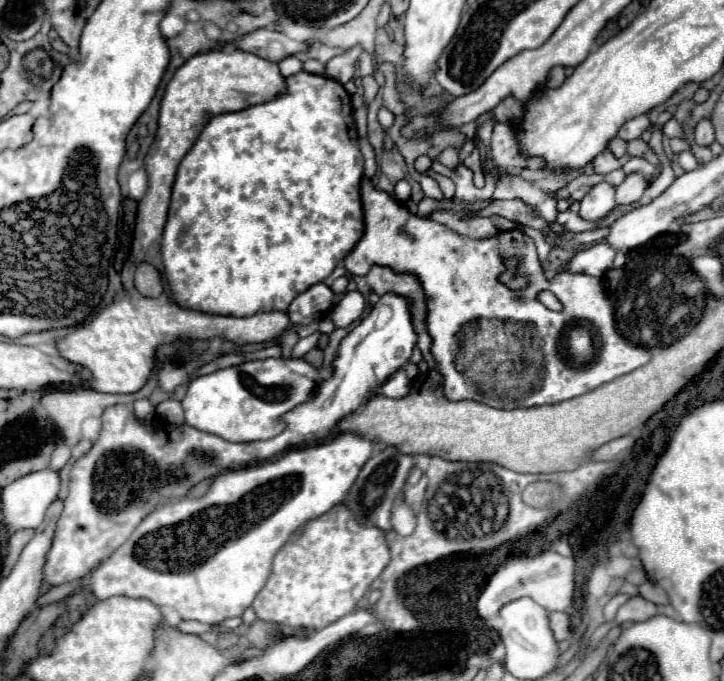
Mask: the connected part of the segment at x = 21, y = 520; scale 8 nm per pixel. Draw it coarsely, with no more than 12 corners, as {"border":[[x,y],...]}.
{"border":[[59,471],[29,473],[1,491],[5,535],[39,527]]}

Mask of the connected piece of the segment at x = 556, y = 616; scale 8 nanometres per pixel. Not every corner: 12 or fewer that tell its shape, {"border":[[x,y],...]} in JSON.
{"border":[[551,613],[549,627],[557,641],[571,637],[569,617]]}

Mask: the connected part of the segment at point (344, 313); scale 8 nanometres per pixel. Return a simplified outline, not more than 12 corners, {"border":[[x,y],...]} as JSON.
{"border":[[347,291],[331,309],[337,327],[347,327],[361,317],[365,297]]}

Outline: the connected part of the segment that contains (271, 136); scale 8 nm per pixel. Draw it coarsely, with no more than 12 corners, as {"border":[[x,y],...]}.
{"border":[[325,75],[213,117],[161,261],[209,315],[287,311],[363,235]]}

